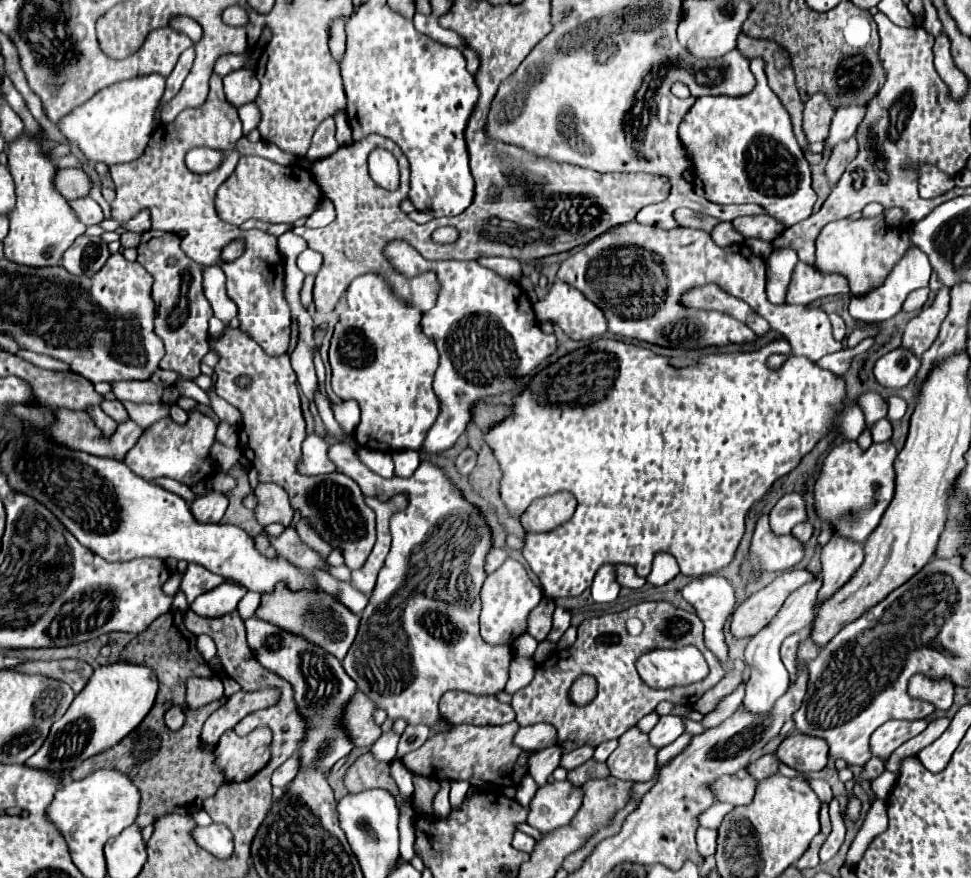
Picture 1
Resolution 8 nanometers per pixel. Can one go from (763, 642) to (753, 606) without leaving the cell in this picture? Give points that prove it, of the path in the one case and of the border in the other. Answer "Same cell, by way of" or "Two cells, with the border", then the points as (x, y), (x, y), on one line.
Two cells, with the border (749, 638), (755, 637), (764, 629), (780, 612), (786, 599), (800, 585), (813, 578), (814, 575)

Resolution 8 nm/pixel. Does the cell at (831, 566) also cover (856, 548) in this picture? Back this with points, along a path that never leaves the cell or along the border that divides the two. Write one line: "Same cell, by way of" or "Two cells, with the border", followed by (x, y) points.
Same cell, by way of (849, 550)

